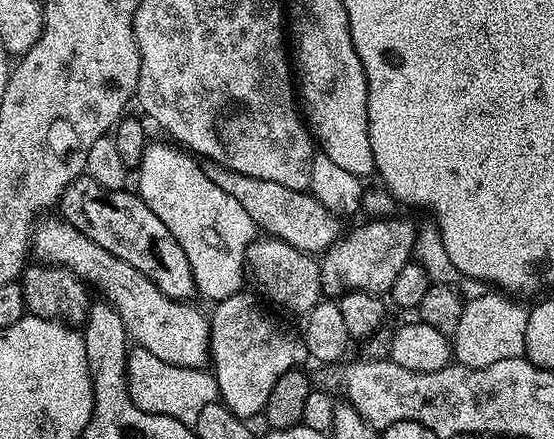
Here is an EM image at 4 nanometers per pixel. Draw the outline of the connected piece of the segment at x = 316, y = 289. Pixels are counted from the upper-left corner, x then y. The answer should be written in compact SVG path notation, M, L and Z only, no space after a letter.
M256 237L247 250L245 270L249 275L250 285L252 282L256 286L254 289L268 303L276 302L283 310L292 310L299 316L306 316L321 300L323 289L321 288L319 262L312 255L285 244L279 238Z

